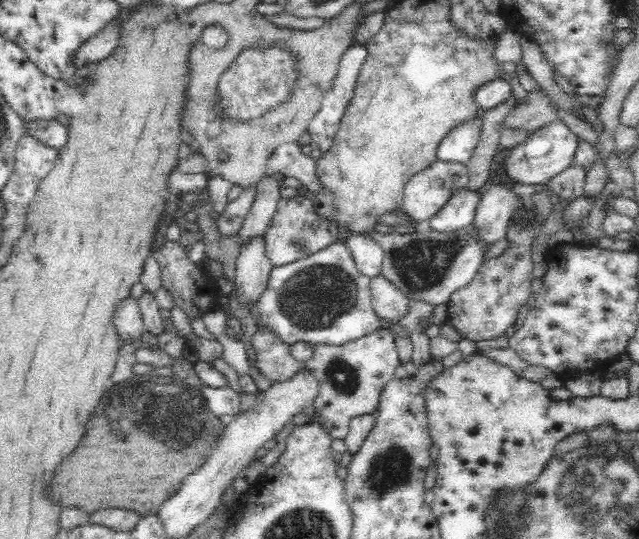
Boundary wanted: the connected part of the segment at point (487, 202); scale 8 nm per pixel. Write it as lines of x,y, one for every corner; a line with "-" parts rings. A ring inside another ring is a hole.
487,185
480,192
481,200
471,226
477,234
475,241
491,246
505,238
510,214
524,203
503,185

